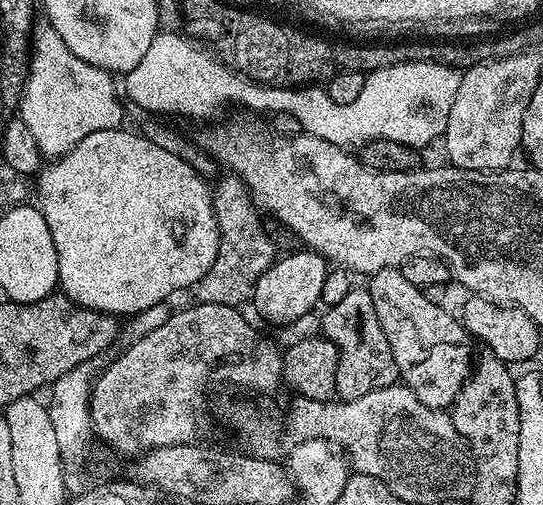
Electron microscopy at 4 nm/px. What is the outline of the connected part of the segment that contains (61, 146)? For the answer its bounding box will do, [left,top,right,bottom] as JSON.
[18,22,125,158]

